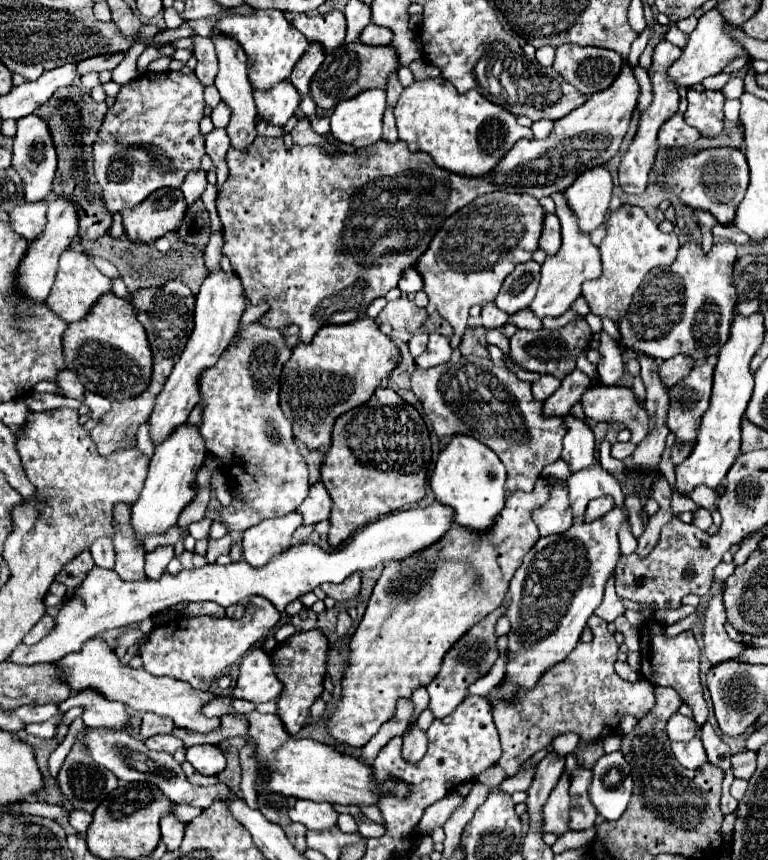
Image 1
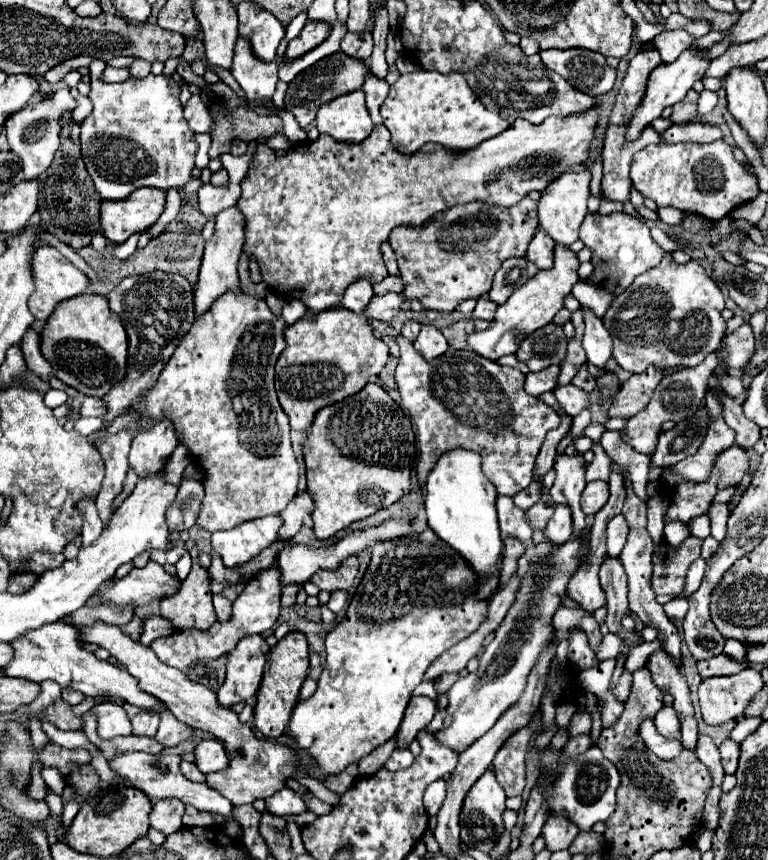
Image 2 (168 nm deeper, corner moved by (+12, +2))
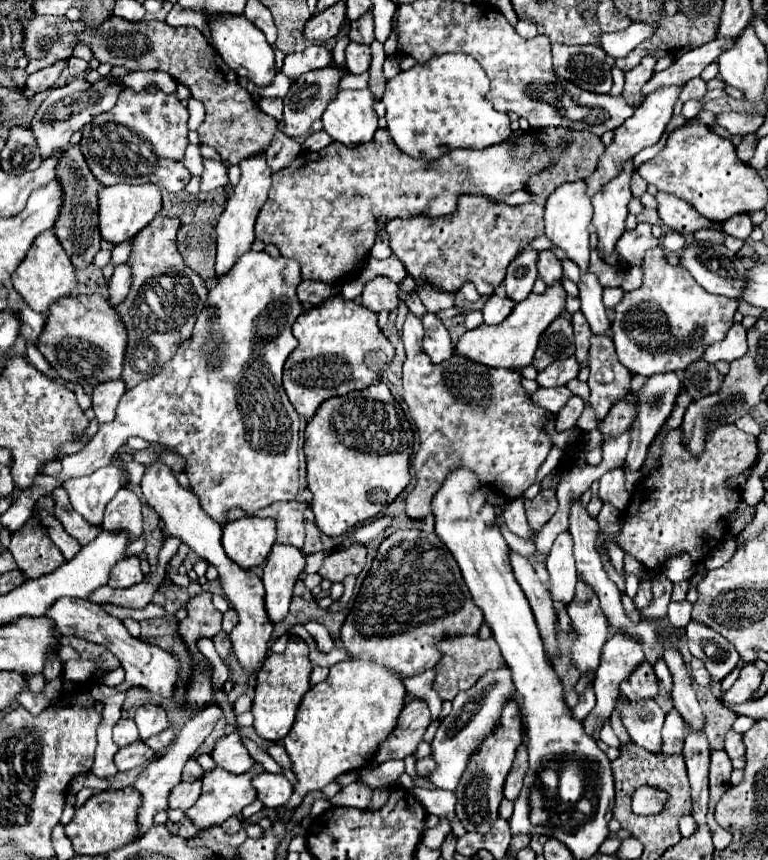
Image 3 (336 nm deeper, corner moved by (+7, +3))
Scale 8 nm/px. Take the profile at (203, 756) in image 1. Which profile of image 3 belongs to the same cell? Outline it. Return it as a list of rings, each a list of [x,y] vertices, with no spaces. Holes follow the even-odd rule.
[[[229,733],[217,739],[211,757],[219,767],[223,767],[229,773],[245,773],[255,763],[249,751],[243,747],[241,737],[237,733]]]

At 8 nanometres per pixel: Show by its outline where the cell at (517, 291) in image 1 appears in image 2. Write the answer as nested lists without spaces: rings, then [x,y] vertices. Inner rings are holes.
[[[508,258],[502,262],[502,268],[496,272],[494,286],[488,292],[490,300],[496,304],[504,304],[514,290],[518,290],[528,280],[526,258]]]

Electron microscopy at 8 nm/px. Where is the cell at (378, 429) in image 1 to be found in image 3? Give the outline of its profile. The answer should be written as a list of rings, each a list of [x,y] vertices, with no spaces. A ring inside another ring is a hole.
[[[373,383],[367,389],[323,401],[307,423],[303,453],[307,457],[307,483],[313,493],[311,507],[315,513],[315,523],[325,535],[339,537],[357,523],[377,517],[411,483],[409,461],[413,453],[413,431],[389,387],[385,383]]]

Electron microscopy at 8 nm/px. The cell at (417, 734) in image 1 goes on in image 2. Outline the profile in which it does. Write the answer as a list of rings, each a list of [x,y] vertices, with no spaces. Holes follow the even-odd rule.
[[[394,750],[394,752],[392,752],[392,756],[388,758],[388,762],[384,764],[384,768],[386,768],[386,770],[396,772],[396,770],[408,768],[412,762],[414,762],[414,756],[412,756],[412,752],[410,752],[410,750]]]

